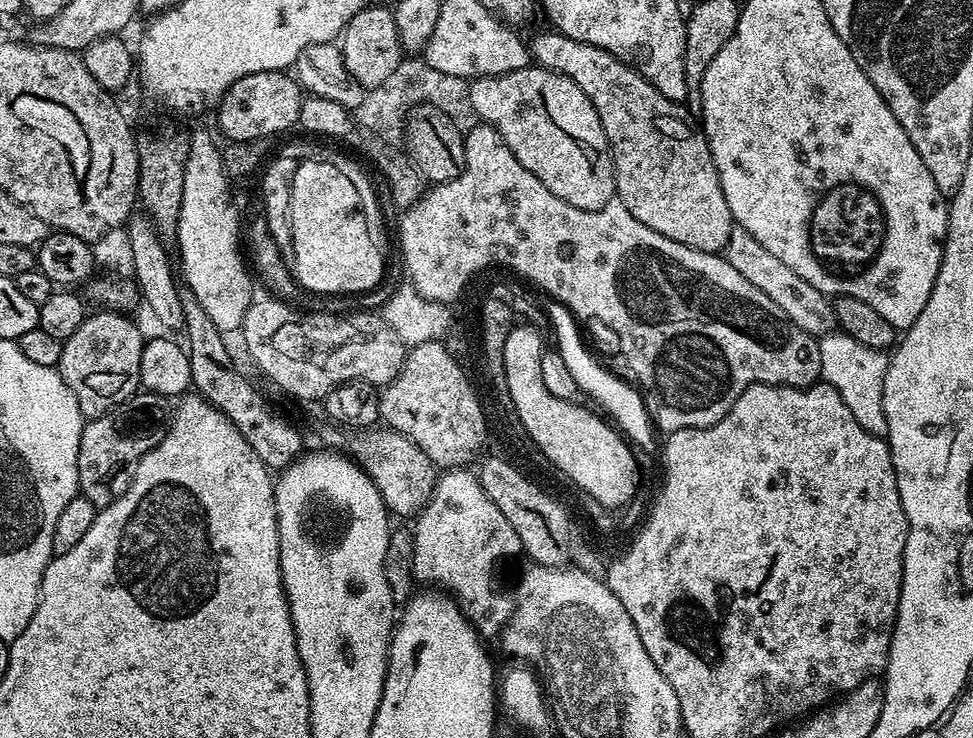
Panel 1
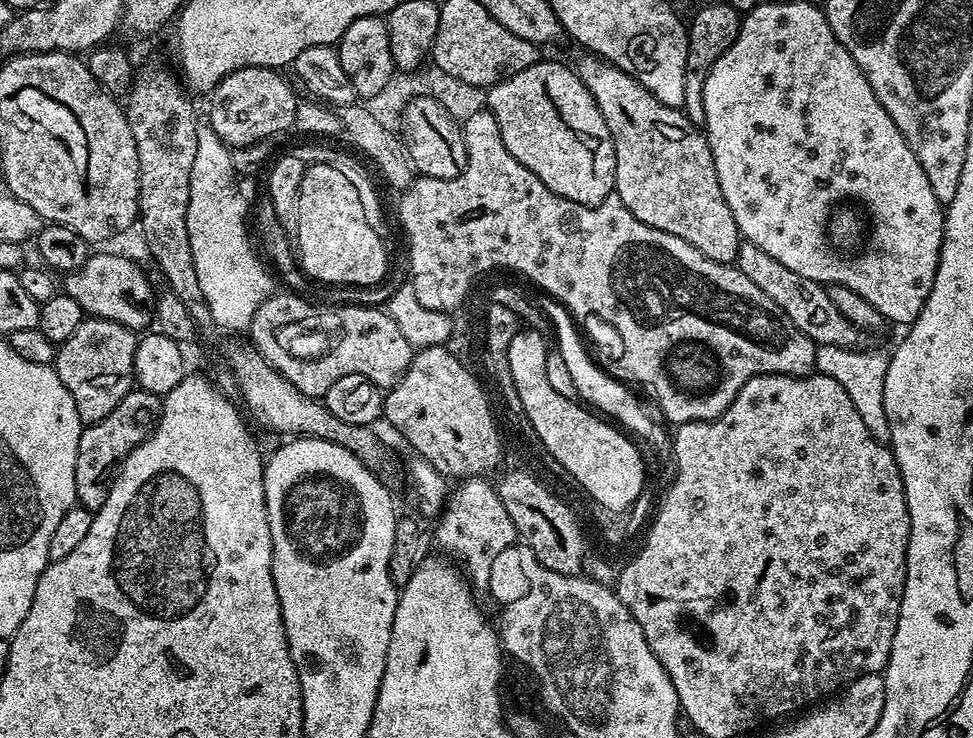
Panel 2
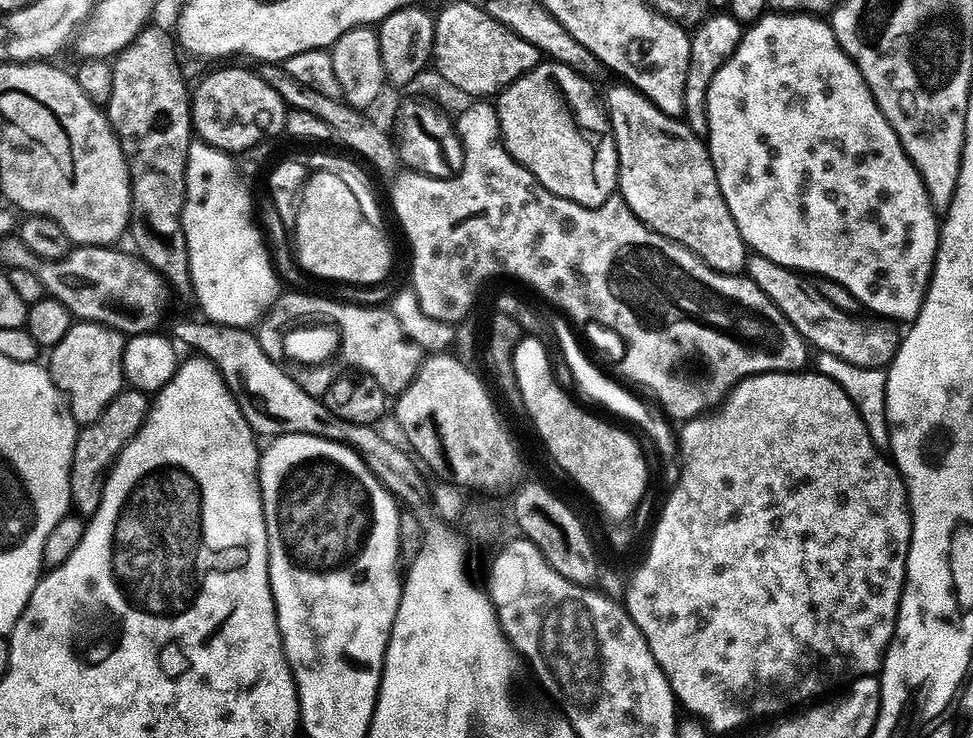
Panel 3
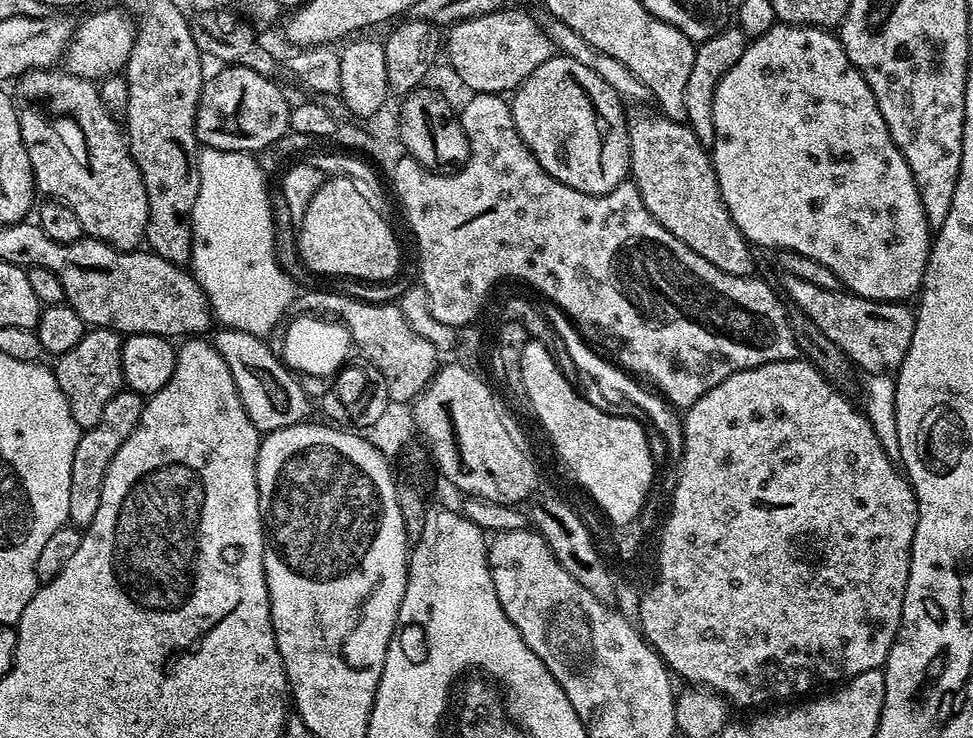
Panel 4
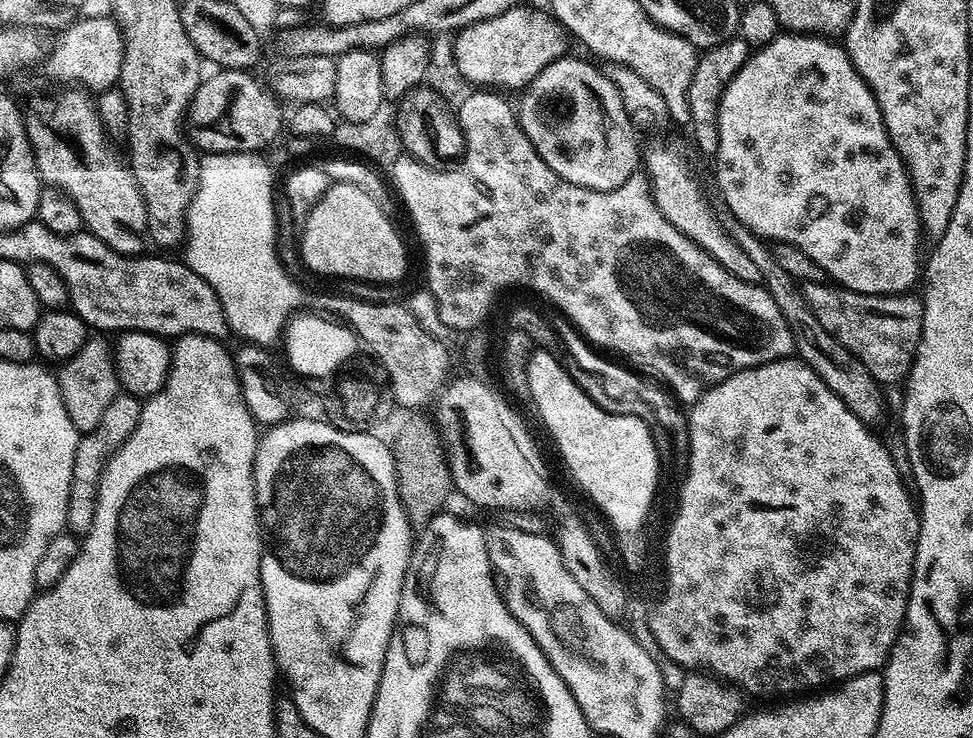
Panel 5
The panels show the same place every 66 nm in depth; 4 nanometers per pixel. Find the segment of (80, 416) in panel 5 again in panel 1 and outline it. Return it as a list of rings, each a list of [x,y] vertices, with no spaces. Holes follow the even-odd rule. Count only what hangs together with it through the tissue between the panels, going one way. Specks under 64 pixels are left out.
[[[111,310],[96,311],[100,312],[94,313],[93,316],[92,313],[85,315],[82,326],[78,326],[78,330],[74,330],[74,334],[70,334],[70,338],[63,341],[64,349],[58,365],[60,377],[66,382],[66,386],[70,386],[85,421],[97,420],[114,406],[136,395],[141,387],[140,367],[142,350],[146,343],[146,336],[140,333],[139,326],[132,321],[132,318]]]

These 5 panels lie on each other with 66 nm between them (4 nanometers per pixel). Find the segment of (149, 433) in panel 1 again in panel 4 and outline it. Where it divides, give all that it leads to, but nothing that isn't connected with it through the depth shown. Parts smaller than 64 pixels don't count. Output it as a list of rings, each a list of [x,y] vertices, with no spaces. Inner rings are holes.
[[[122,390],[106,402],[106,410],[102,410],[102,419],[98,426],[81,431],[80,441],[74,446],[74,462],[70,462],[70,514],[69,521],[81,530],[87,530],[94,522],[94,514],[98,514],[98,506],[102,502],[102,486],[108,473],[114,454],[134,434],[140,425],[142,410],[146,400],[140,393]]]

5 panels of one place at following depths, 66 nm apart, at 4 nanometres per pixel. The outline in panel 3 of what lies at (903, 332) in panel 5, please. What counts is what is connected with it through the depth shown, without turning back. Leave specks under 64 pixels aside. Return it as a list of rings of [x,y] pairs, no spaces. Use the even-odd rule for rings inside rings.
[[[749,255],[746,269],[748,279],[760,287],[765,294],[786,314],[786,318],[800,332],[803,340],[808,341],[813,349],[829,352],[854,366],[863,368],[884,368],[892,363],[896,352],[900,349],[902,332],[892,320],[888,318],[868,318],[863,320],[854,316],[851,311],[844,312],[834,302],[822,298],[818,294],[815,283],[805,278],[801,273],[778,266],[778,262],[770,262],[770,258]]]

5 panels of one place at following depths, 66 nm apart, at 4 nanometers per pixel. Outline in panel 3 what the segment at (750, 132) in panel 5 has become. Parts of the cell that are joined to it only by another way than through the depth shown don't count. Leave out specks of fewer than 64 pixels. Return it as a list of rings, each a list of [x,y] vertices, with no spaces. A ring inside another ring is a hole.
[[[765,14],[755,24],[745,27],[738,50],[734,50],[722,70],[714,74],[714,82],[710,82],[706,143],[722,198],[726,198],[726,206],[730,206],[734,222],[738,222],[738,230],[745,244],[755,255],[770,258],[770,262],[778,262],[778,266],[786,266],[801,274],[814,272],[815,277],[826,277],[841,283],[849,288],[850,294],[854,294],[857,305],[865,304],[872,311],[869,313],[894,322],[915,320],[928,293],[936,248],[940,244],[938,213],[932,207],[918,170],[910,162],[906,150],[902,150],[898,134],[894,134],[890,122],[886,122],[878,102],[874,102],[874,94],[870,94],[870,86],[866,86],[858,66],[842,50],[827,19],[816,14]]]

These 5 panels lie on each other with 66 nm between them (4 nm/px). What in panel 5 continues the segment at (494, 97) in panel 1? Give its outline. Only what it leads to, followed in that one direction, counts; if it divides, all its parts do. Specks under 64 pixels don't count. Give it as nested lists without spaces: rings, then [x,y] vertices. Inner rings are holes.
[[[565,54],[559,60],[550,62],[546,70],[542,70],[527,85],[524,97],[518,103],[518,119],[526,138],[538,150],[542,162],[554,170],[566,182],[574,182],[574,186],[582,186],[590,190],[614,190],[626,182],[626,178],[637,175],[642,164],[642,152],[640,156],[640,144],[636,141],[637,125],[633,124],[628,116],[626,106],[622,106],[622,94],[618,94],[618,86],[606,78],[606,74],[599,67],[591,64],[593,61],[579,60],[573,54]],[[551,92],[557,92],[568,99],[568,117],[557,124],[540,124],[540,95],[548,96]]]

